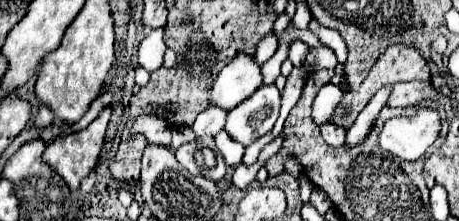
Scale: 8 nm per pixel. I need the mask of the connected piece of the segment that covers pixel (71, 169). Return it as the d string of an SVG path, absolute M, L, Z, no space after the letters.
M106 107L86 129L70 133L70 135L62 135L62 137L58 137L46 145L46 151L42 157L44 163L48 163L54 171L58 171L58 175L62 175L62 179L66 181L70 191L76 191L80 187L82 179L88 177L94 171L94 167L98 165L98 157L100 157L100 151L104 145L108 119L110 119L110 107Z

